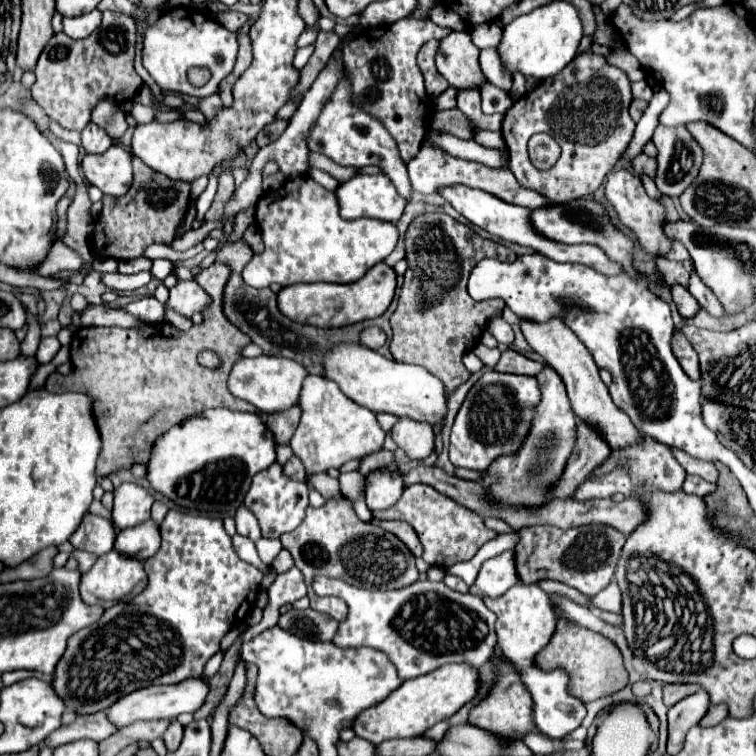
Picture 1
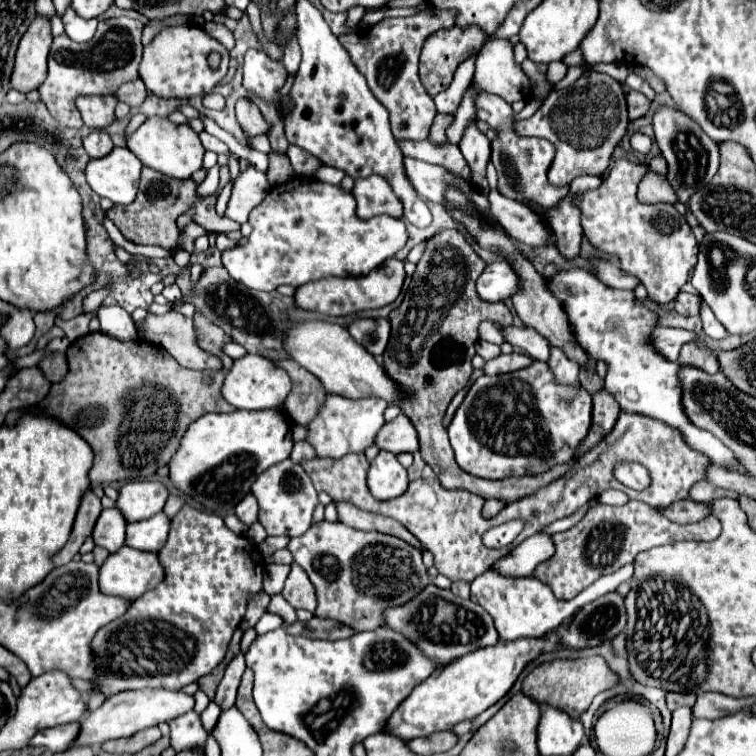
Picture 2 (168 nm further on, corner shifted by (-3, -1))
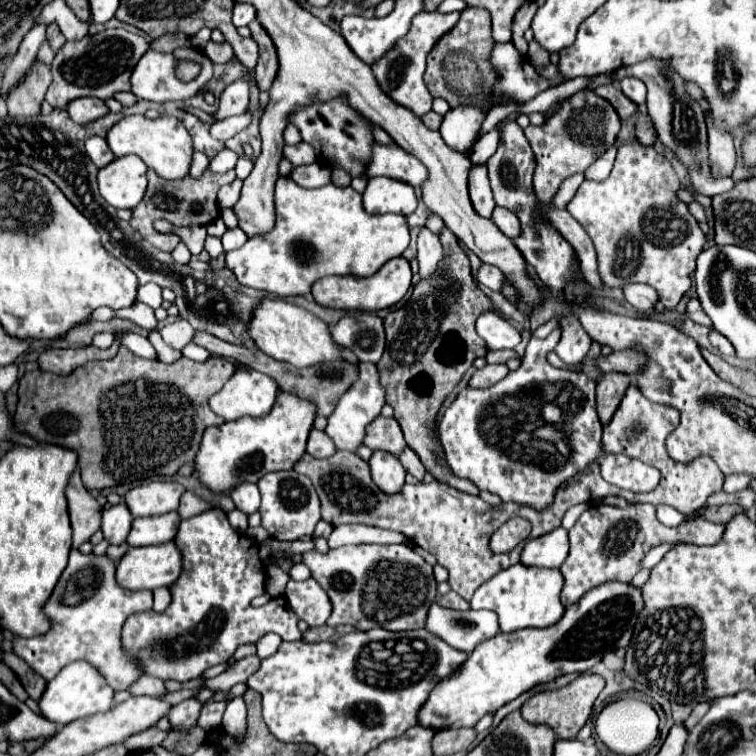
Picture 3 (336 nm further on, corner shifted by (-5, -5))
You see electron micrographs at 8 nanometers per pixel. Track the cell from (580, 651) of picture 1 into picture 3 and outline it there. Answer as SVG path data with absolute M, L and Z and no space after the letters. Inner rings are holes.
M583 673L579 675L575 681L571 681L567 687L561 687L557 691L543 691L543 693L535 693L523 707L521 707L521 715L525 721L529 723L545 723L549 725L557 739L575 739L577 733L581 731L581 727L587 723L589 715L591 715L591 707L593 701L597 699L597 695L601 693L601 689L605 687L603 677L593 675L593 673Z

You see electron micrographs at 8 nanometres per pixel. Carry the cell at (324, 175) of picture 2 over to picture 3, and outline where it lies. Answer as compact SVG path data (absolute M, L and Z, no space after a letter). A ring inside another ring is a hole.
M319 161L311 163L311 165L293 167L289 177L301 187L321 187L321 185L331 183L331 171Z

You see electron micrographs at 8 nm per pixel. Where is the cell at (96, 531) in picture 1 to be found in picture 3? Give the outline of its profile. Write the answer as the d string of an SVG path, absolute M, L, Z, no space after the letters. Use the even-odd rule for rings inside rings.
M119 503L119 505L113 505L103 511L101 531L111 545L121 545L121 543L125 543L125 539L131 531L131 523L133 523L133 517L131 517L127 505Z

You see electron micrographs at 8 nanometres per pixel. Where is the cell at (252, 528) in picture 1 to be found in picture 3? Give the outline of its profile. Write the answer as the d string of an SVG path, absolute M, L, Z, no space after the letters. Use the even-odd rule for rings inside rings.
M241 483L241 485L231 489L231 499L235 501L237 509L251 515L251 513L255 513L259 509L261 495L259 495L259 489L257 489L255 483Z

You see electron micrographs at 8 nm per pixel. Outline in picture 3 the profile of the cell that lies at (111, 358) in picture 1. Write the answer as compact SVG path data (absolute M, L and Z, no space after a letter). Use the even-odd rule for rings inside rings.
M121 347L111 361L85 363L65 377L41 369L25 373L19 381L15 425L41 443L75 451L79 455L81 481L89 491L115 485L143 485L159 477L173 477L181 465L195 459L203 431L223 423L223 419L213 415L207 401L213 393L221 391L233 373L235 363L223 357L211 357L203 363L183 357L173 365L165 365L161 361L137 357L127 347Z

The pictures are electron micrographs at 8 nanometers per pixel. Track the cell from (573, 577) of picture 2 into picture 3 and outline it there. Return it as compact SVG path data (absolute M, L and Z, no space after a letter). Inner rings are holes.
M603 503L601 505L591 505L589 509L585 509L581 513L581 517L577 519L577 523L569 529L571 551L569 551L569 557L565 559L565 563L561 565L561 573L565 577L565 587L561 591L561 603L565 607L577 603L581 599L581 595L587 593L591 587L597 587L597 583L605 583L605 581L611 581L611 579L619 579L623 583L629 583L639 573L643 557L655 545L661 545L661 543L677 543L677 541L685 541L685 543L693 543L693 545L715 545L721 539L723 531L725 531L725 525L711 523L711 521L707 521L703 517L687 519L687 521L683 521L677 527L665 527L655 517L655 505L649 505L649 503L627 505L625 509L611 507L611 505L603 505Z

